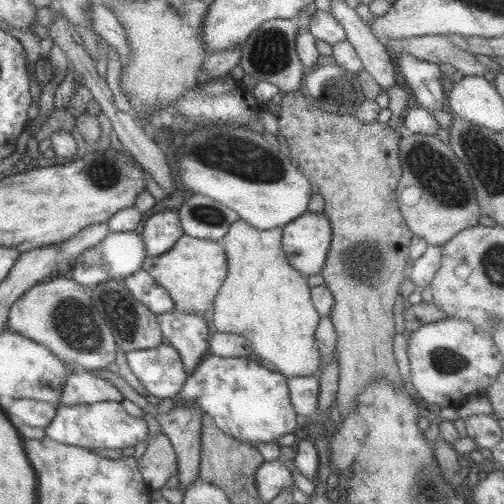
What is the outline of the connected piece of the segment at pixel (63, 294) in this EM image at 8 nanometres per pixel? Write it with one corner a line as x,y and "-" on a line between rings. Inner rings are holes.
65,274
33,286
11,306
7,322
20,335
47,346
64,362
80,368
104,368
115,361
115,336
95,307
90,290
68,278

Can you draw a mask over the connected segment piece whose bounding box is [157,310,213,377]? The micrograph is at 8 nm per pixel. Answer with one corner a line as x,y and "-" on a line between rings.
175,310
157,314
157,319
163,336
180,353
184,370
189,377
208,354
212,325
197,314

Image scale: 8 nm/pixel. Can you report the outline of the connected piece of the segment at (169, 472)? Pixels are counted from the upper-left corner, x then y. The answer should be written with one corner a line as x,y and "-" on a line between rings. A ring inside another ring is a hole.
158,433
137,459
145,483
152,489
167,486
171,476
177,476
177,456
169,436

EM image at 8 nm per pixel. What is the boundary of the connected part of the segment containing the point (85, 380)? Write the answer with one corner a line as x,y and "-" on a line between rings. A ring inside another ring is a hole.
87,371
70,373
60,398
61,404
94,404
100,401
121,402
122,393
109,380

